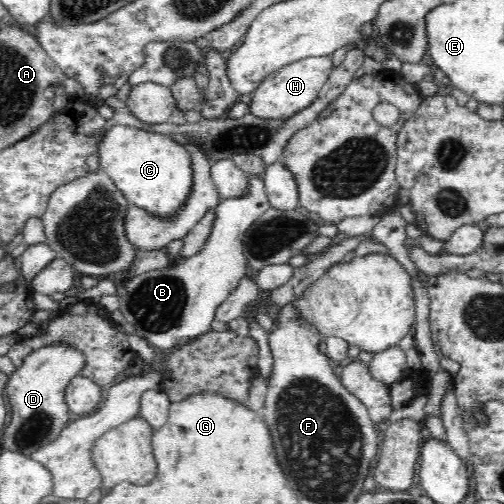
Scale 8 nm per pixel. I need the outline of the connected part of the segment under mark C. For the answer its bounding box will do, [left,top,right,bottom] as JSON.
[97,122,191,215]

